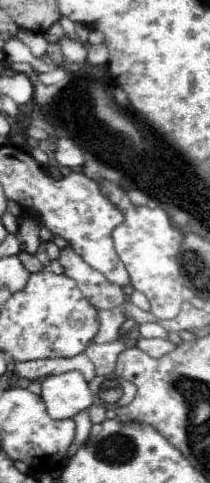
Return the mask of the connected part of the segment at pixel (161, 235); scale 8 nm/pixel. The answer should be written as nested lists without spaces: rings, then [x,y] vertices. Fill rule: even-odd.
[[[85,162],[81,172],[95,180],[99,184],[99,190],[111,200],[111,204],[115,204],[123,214],[125,220],[113,230],[113,242],[115,242],[115,250],[117,256],[121,260],[125,260],[129,278],[131,278],[131,286],[139,292],[143,292],[149,302],[151,302],[151,314],[155,314],[159,320],[169,320],[175,318],[181,310],[183,304],[183,278],[179,272],[179,264],[177,254],[179,254],[179,244],[181,244],[181,230],[177,230],[175,226],[171,226],[169,216],[163,208],[149,208],[149,206],[135,206],[131,204],[131,200],[127,198],[125,190],[121,190],[119,184],[109,182],[103,178],[101,174],[101,164],[99,162]]]

